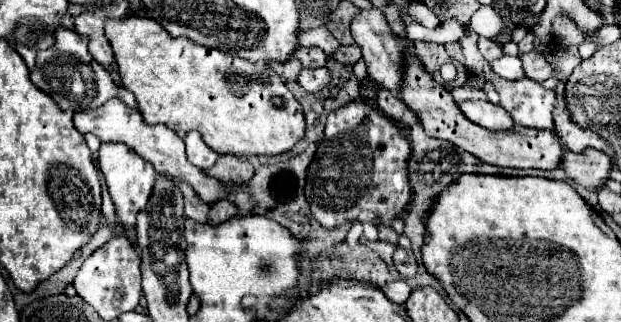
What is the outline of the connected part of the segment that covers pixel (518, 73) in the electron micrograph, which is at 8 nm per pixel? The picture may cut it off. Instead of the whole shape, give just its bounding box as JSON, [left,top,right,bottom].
[491,55,523,81]

